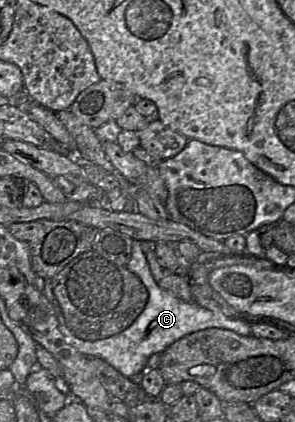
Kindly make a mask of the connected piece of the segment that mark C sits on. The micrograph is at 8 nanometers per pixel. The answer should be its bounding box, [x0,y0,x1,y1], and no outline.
[43,241,258,377]

